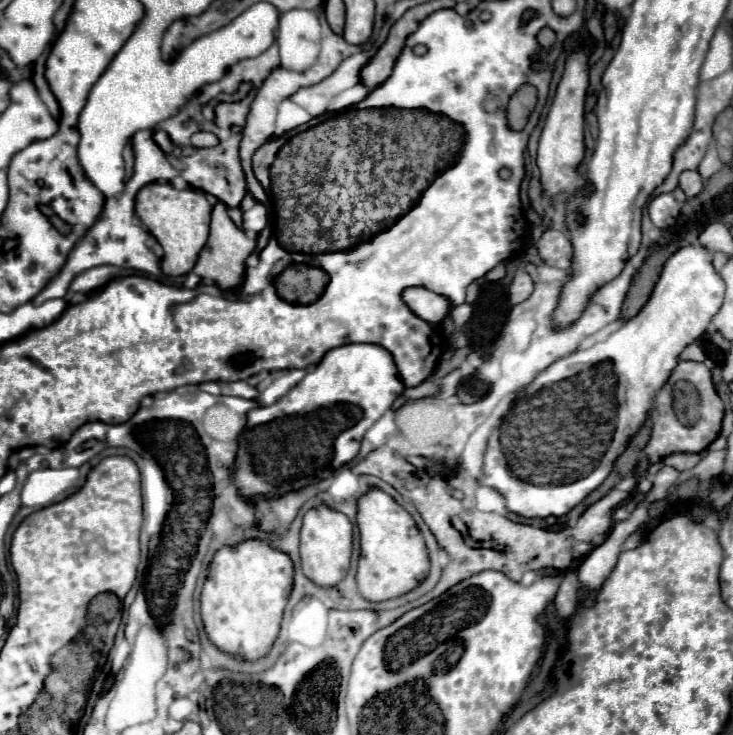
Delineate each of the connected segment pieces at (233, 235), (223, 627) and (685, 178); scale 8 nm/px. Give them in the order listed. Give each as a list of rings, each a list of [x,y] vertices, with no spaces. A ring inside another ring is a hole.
[[[219,201],[215,203],[211,211],[211,231],[205,247],[199,253],[199,259],[193,267],[193,273],[197,273],[203,279],[211,279],[221,289],[233,289],[241,283],[243,271],[245,271],[245,259],[255,249],[255,241],[251,241],[241,229],[235,227],[231,217],[227,215],[227,207]]]
[[[251,539],[235,547],[219,549],[207,569],[207,581],[201,593],[201,617],[209,641],[223,653],[229,653],[241,661],[257,661],[265,657],[279,635],[283,609],[289,601],[291,589],[293,589],[293,563],[289,555],[273,549],[265,541]]]
[[[683,171],[679,177],[679,187],[685,191],[687,199],[691,199],[703,189],[703,179],[697,171]]]

